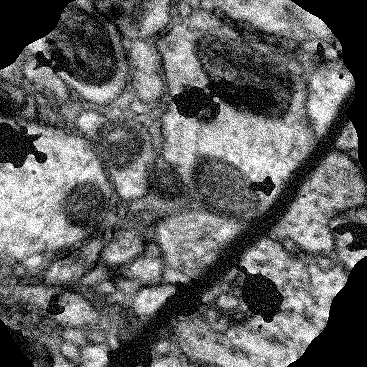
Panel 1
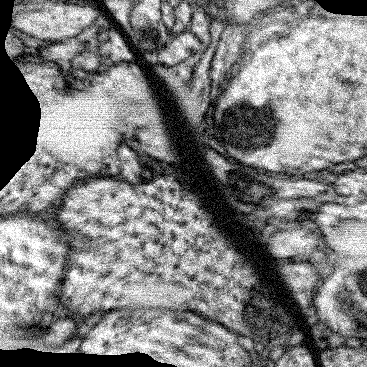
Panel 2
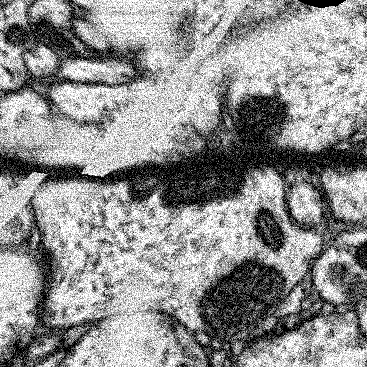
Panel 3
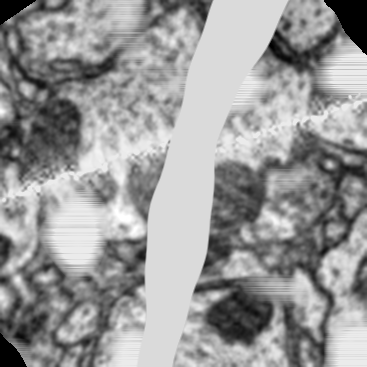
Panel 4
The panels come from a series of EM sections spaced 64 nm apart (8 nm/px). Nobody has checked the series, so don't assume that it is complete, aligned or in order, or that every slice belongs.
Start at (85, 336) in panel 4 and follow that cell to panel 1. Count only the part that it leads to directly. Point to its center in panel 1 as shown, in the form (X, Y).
(43, 78)

